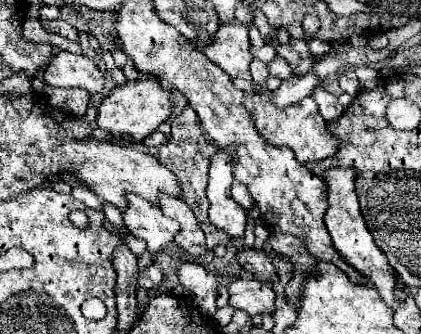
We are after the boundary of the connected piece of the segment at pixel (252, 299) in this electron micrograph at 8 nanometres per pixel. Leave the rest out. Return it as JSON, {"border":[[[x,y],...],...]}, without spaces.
{"border":[[[234,280],[228,284],[230,300],[228,304],[234,308],[246,310],[250,316],[274,312],[274,292],[270,286],[258,280]]]}

